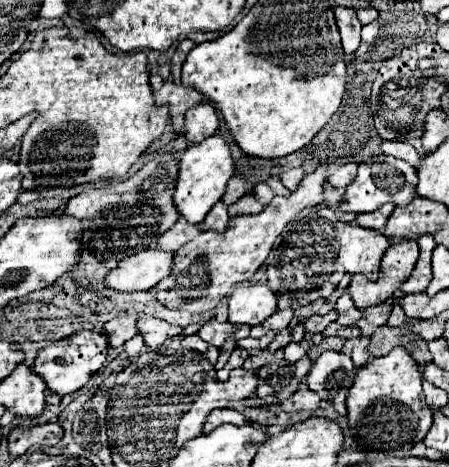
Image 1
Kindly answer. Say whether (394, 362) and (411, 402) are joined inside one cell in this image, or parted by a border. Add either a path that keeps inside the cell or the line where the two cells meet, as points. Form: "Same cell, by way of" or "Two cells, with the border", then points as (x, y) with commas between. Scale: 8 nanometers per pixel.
Same cell, by way of (389, 371)

